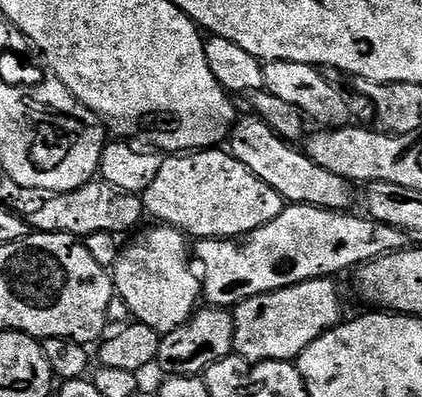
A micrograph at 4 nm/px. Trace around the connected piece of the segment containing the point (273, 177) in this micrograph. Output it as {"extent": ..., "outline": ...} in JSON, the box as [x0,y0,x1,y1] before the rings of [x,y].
{"extent":[228,117,355,212],"outline":[[[239,117],[230,129],[228,152],[240,160],[240,164],[244,164],[252,176],[264,180],[268,188],[275,190],[282,197],[283,203],[339,212],[349,211],[353,207],[350,205],[354,202],[355,187],[348,179],[336,176],[336,172],[328,172],[328,168],[320,168],[320,164],[312,161],[297,145],[282,139],[259,117],[249,117]]]}

